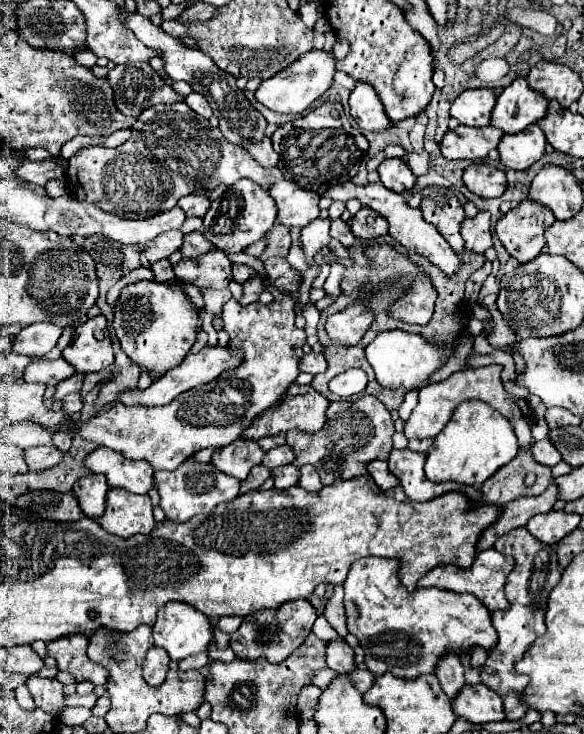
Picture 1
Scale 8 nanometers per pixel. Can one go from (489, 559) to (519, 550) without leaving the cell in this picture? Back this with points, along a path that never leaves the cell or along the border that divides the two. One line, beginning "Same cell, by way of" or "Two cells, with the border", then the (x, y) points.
Two cells, with the border (505, 596), (506, 580), (515, 568), (515, 560), (510, 555), (499, 553), (499, 551), (493, 548)

